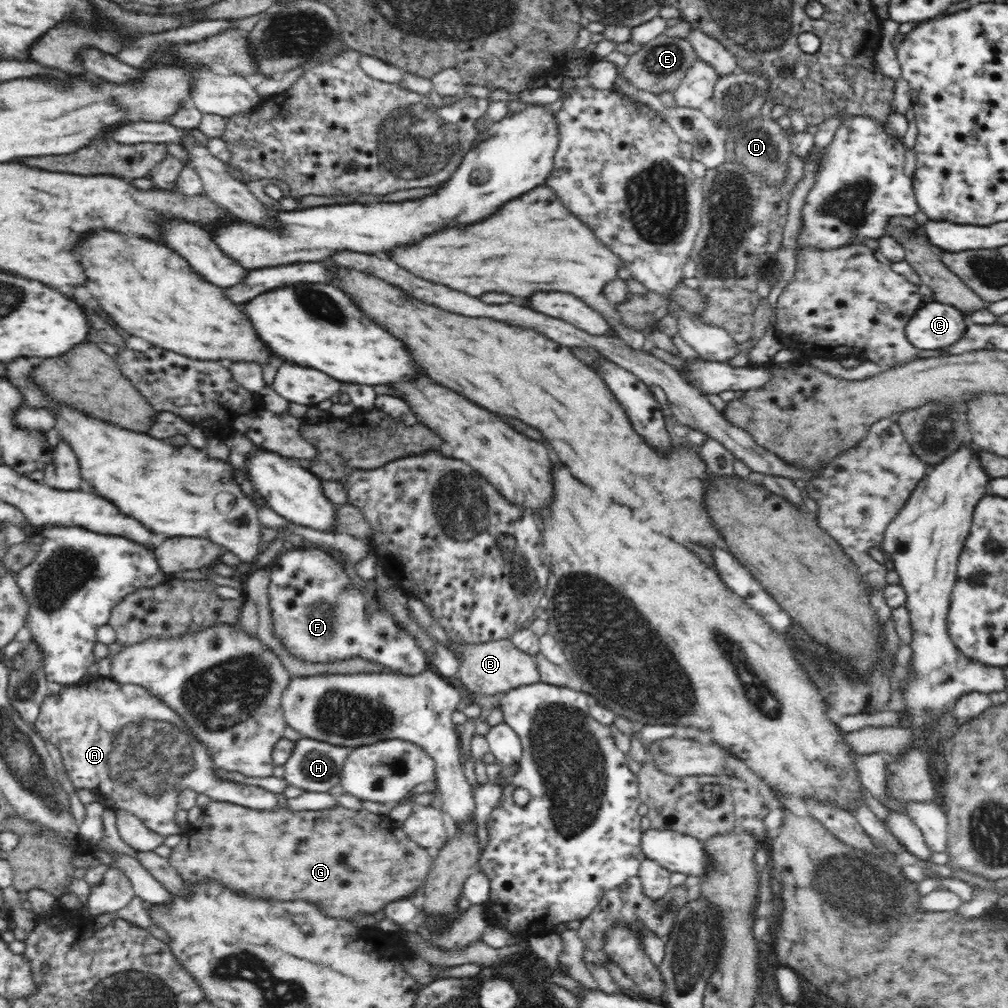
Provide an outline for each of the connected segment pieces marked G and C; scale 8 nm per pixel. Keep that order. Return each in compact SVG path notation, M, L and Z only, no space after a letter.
M212 800L208 803L206 808L202 810L202 814L200 814L196 824L189 824L180 835L182 836L182 841L178 846L172 848L168 859L185 882L198 884L198 882L204 882L204 880L217 880L232 892L249 894L249 896L259 898L260 900L262 900L262 898L264 900L278 901L305 900L306 902L316 904L326 916L343 918L344 920L354 920L354 918L360 916L360 914L374 914L378 912L378 910L382 910L388 902L396 902L396 900L400 900L400 898L412 896L414 890L424 885L433 863L433 858L428 854L428 850L412 841L402 828L395 825L388 817L384 818L380 816L375 818L374 814L364 808L355 811L340 805L317 811L293 811L285 805L276 807L274 810L254 810L238 804Z
M926 300L906 324L906 338L920 350L942 349L962 338L969 321L952 305Z

